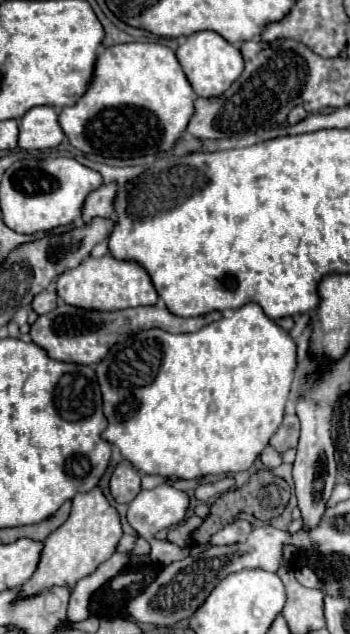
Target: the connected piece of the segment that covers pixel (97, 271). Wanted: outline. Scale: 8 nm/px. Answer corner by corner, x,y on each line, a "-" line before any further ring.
111,255
93,259
87,257
75,269
65,271
57,279
57,295
73,307
93,309
93,311
119,311
127,307
143,307
157,305
157,291
139,263
133,261
117,261

